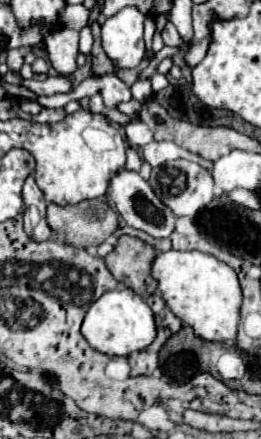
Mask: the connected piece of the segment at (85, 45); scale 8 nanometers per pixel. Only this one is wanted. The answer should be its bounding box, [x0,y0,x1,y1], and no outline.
[79,27,93,55]

